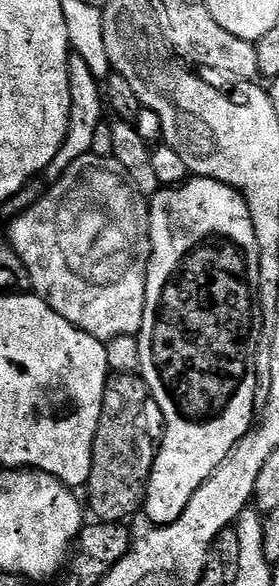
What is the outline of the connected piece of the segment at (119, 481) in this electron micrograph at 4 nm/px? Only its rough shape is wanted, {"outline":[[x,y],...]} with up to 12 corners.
{"outline":[[139,372],[109,376],[86,505],[143,510],[163,417]]}

